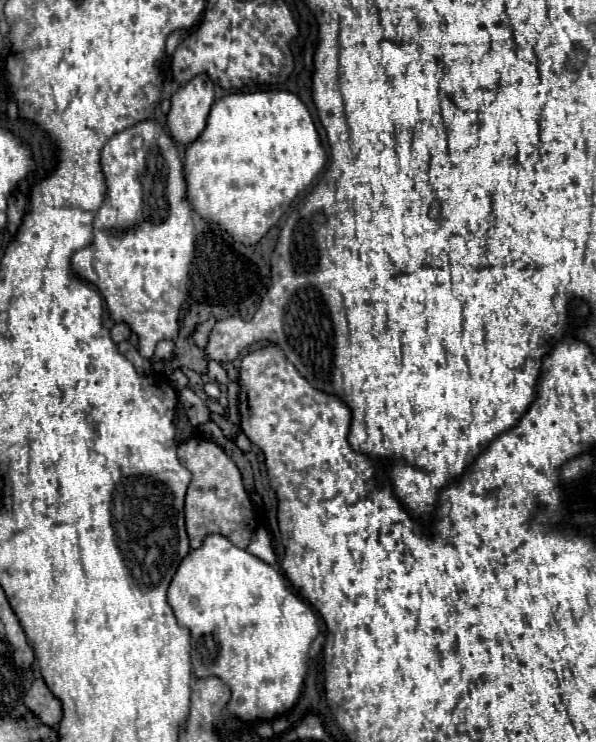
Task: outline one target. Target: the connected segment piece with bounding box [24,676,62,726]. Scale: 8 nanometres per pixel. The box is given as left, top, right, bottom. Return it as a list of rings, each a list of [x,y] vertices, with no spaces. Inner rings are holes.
[[[38,676],[32,682],[32,688],[26,694],[26,706],[40,716],[40,720],[48,726],[58,726],[62,720],[62,702],[50,692],[44,678]]]

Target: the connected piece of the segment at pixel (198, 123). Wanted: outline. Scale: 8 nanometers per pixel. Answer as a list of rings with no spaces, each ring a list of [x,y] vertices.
[[[206,74],[194,76],[186,86],[182,86],[174,96],[172,96],[172,108],[168,112],[168,130],[172,138],[180,144],[190,144],[200,136],[200,132],[206,126],[206,118],[210,112],[210,106],[214,102],[214,84]]]

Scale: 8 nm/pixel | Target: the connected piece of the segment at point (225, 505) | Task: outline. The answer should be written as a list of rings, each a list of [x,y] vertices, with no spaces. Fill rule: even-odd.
[[[190,438],[178,448],[178,458],[184,468],[192,472],[192,482],[186,492],[186,530],[190,538],[190,548],[200,548],[206,536],[222,534],[238,548],[250,544],[250,536],[256,530],[256,516],[252,502],[244,490],[238,466],[226,456],[226,452],[208,438]]]

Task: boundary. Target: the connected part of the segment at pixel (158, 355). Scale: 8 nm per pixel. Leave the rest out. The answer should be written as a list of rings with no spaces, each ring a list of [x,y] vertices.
[[[160,340],[156,344],[154,360],[168,360],[168,358],[172,358],[172,350],[174,350],[174,342],[172,340]]]

